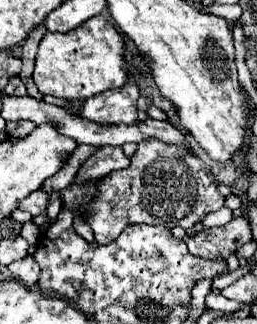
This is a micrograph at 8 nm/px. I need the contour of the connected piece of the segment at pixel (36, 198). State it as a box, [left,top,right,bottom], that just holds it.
[19,191,49,217]

